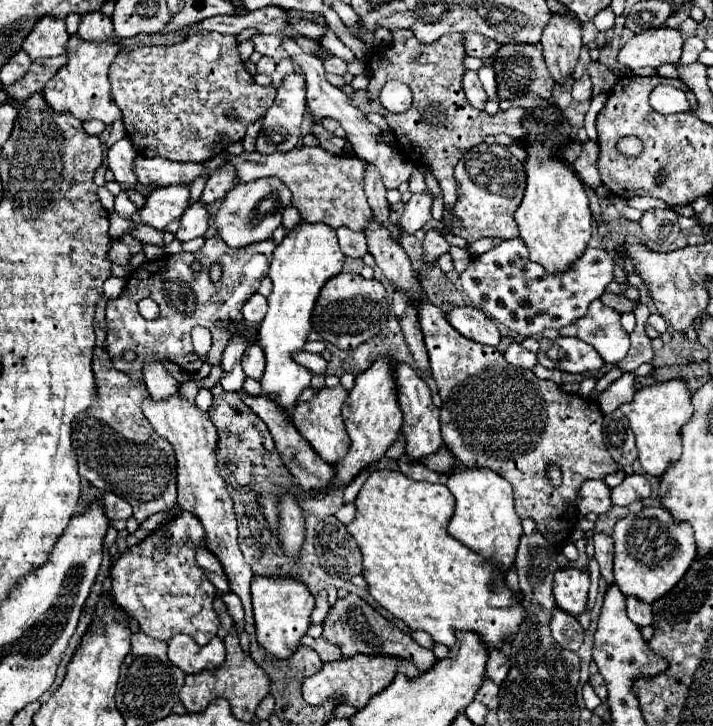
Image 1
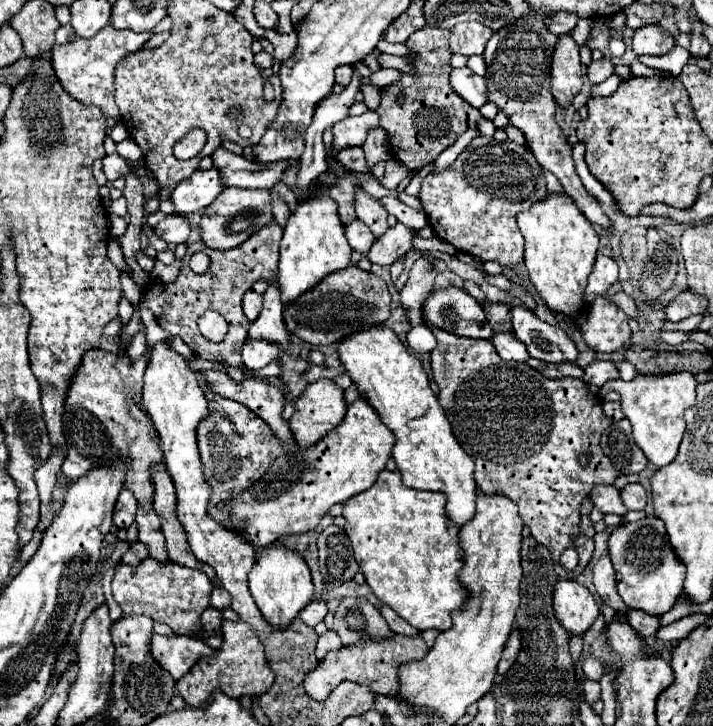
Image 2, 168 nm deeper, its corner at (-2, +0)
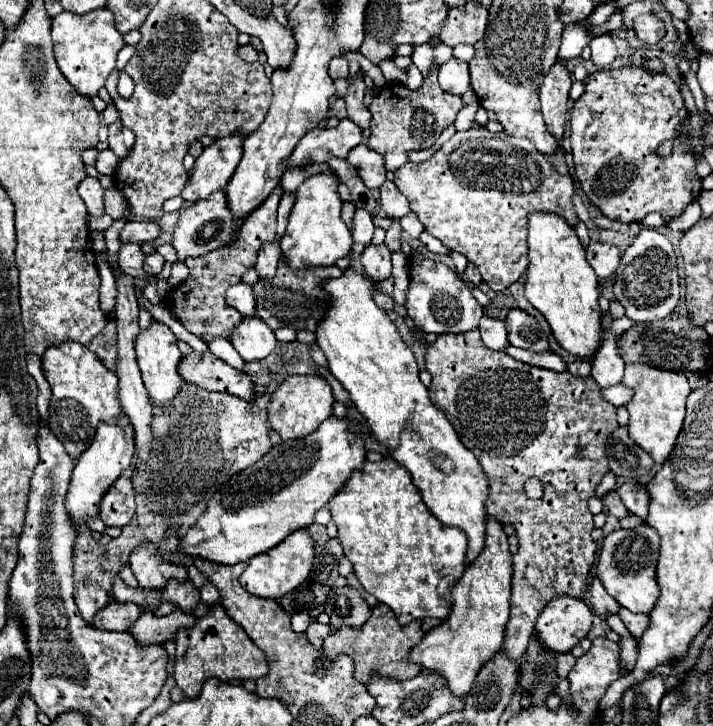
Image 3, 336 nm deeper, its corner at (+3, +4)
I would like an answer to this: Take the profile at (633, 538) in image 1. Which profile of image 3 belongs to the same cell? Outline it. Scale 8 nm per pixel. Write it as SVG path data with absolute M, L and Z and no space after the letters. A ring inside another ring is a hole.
M640 524L634 530L614 530L604 538L596 576L602 580L606 592L630 612L650 614L656 606L660 590L656 584L656 562L658 562L658 532L650 526Z

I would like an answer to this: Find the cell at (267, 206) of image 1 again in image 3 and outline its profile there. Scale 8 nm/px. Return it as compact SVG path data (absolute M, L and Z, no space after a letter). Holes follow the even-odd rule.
M214 192L206 200L198 200L198 202L190 204L180 214L178 224L174 228L174 236L172 236L172 246L176 248L180 258L204 256L204 254L212 252L212 250L218 250L218 248L226 246L228 242L232 242L238 228L240 228L240 224L234 224L232 212L230 212L230 208L226 204L226 194L224 192Z

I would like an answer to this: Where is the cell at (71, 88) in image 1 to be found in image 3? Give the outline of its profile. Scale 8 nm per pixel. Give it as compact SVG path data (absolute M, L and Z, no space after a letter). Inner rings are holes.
M98 8L82 16L62 12L56 18L52 18L52 44L56 64L64 78L80 94L92 98L104 86L108 74L116 68L116 56L122 50L124 40L114 26L114 14L108 8Z

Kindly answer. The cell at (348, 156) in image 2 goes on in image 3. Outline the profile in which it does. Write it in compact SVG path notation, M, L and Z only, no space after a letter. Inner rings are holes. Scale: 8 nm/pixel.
M366 144L356 146L348 154L348 160L358 170L358 176L370 190L380 188L386 182L386 168L382 166L382 156L374 154Z

